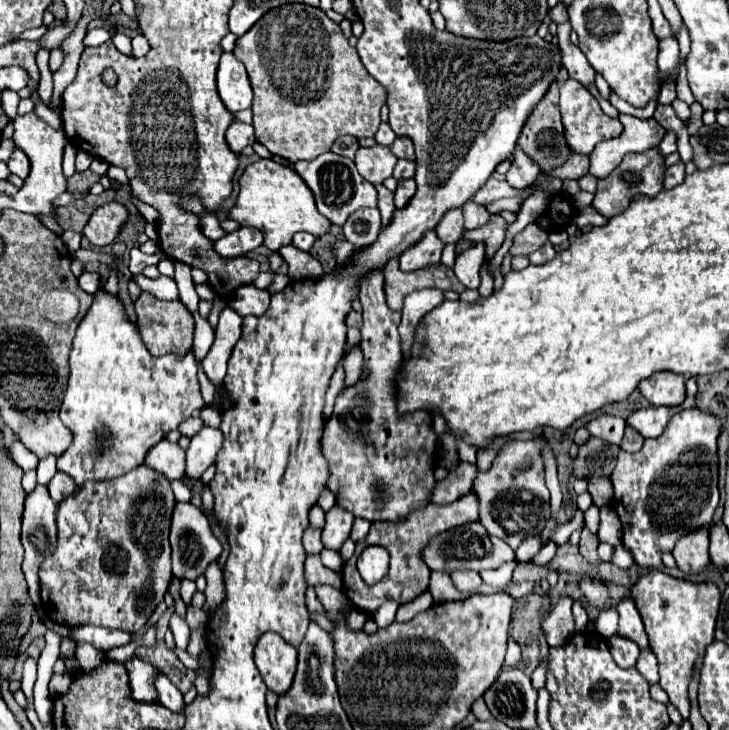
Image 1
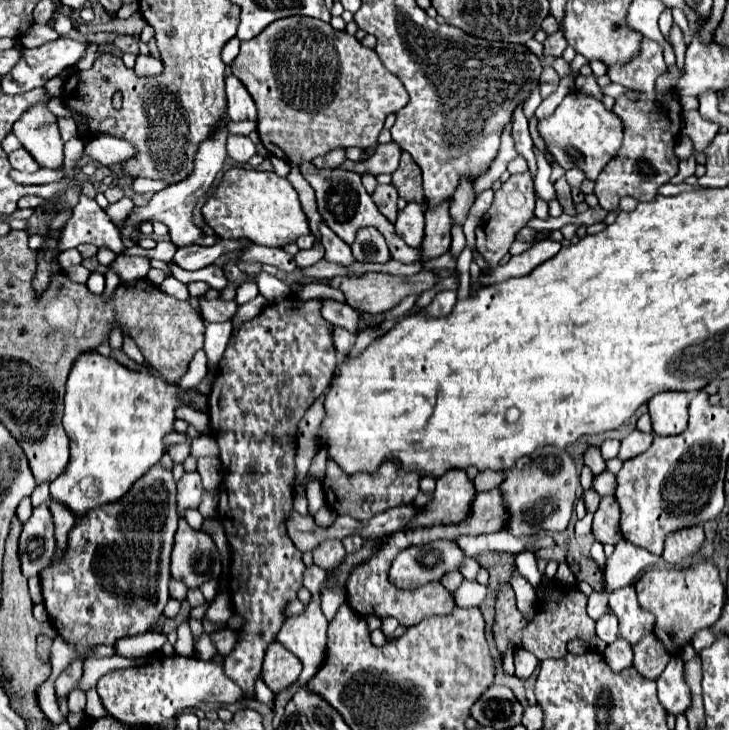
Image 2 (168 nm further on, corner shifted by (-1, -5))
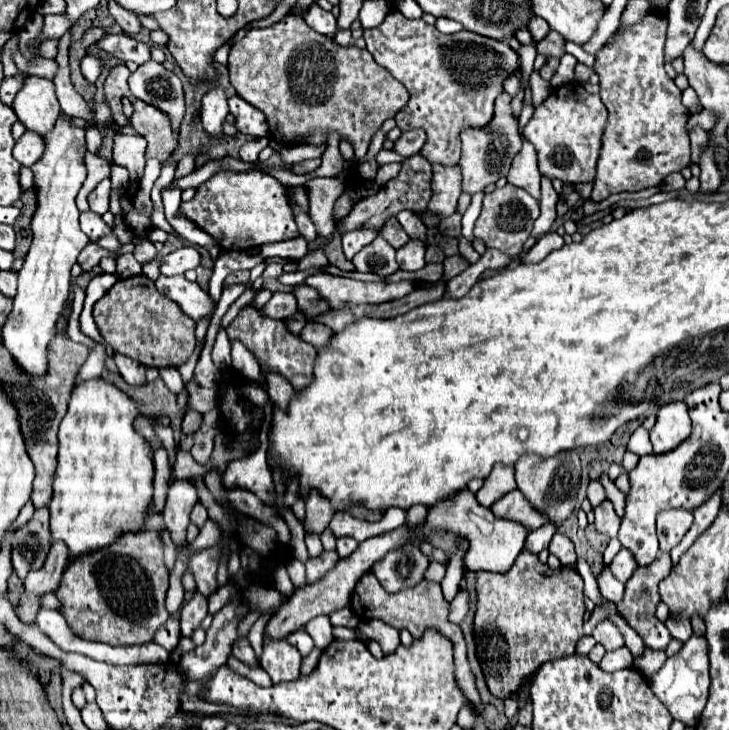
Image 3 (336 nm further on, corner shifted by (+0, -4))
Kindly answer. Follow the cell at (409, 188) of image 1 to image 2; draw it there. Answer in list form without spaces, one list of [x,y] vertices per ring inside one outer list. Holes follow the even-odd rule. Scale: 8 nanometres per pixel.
[[[408,203],[396,221],[396,233],[406,241],[410,247],[420,247],[424,239],[424,209],[418,203]]]

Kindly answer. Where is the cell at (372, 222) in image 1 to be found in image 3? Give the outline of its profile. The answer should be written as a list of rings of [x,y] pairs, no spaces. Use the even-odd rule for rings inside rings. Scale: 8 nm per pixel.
[[[381,236],[357,252],[353,264],[359,272],[375,272],[381,276],[389,276],[399,268],[395,260],[395,248],[389,246],[389,242],[385,242]]]

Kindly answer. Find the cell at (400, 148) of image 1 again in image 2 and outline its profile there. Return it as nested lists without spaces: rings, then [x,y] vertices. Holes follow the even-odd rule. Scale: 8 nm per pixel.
[[[406,151],[402,153],[398,169],[392,173],[392,185],[406,203],[416,201],[418,205],[426,205],[422,191],[422,171]]]

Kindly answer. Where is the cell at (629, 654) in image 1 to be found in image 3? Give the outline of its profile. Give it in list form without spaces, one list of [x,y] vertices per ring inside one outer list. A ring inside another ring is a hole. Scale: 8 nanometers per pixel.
[[[617,648],[611,650],[603,656],[603,660],[599,662],[601,668],[605,668],[607,672],[615,672],[615,670],[623,670],[629,668],[633,664],[633,654],[627,648]]]

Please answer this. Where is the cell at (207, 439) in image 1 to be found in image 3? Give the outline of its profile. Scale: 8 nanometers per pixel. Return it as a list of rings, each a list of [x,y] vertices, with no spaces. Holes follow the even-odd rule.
[[[175,480],[167,492],[165,504],[165,528],[171,534],[173,542],[181,542],[185,538],[185,530],[189,524],[189,514],[193,506],[199,502],[197,490],[189,480]]]

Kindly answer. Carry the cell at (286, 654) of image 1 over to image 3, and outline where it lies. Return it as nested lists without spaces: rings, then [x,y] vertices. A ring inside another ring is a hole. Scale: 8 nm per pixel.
[[[263,636],[263,654],[261,668],[269,674],[273,684],[297,680],[301,676],[303,656],[295,646],[285,640],[269,640]]]

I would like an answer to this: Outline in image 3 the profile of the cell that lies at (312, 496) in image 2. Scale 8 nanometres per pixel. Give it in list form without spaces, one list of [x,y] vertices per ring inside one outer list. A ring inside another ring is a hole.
[[[305,534],[305,544],[307,544],[307,550],[309,550],[309,556],[315,558],[315,554],[319,554],[323,550],[321,546],[321,540],[319,540],[319,534]]]

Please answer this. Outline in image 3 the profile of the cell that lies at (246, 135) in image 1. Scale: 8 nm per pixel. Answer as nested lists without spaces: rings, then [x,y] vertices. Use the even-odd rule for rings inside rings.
[[[257,138],[257,140],[249,140],[241,146],[239,150],[239,158],[243,162],[257,162],[257,154],[269,144],[269,138]]]

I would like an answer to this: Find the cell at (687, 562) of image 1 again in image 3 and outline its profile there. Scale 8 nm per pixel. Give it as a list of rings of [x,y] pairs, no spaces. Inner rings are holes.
[[[665,510],[657,516],[657,536],[661,552],[675,548],[693,524],[693,514],[685,510]]]

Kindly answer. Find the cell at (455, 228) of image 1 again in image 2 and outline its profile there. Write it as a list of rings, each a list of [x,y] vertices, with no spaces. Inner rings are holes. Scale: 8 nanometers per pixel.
[[[462,179],[458,185],[458,191],[454,193],[454,199],[450,201],[450,215],[454,223],[464,223],[468,209],[472,207],[476,195],[474,195],[474,179]]]

